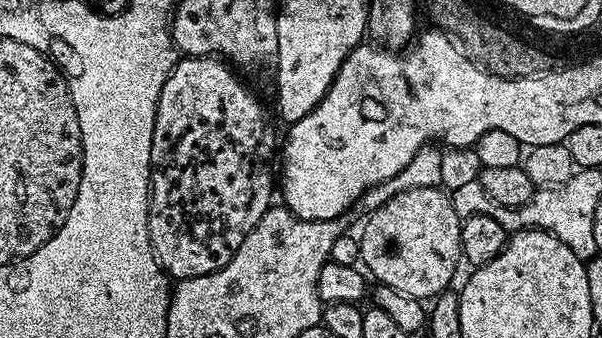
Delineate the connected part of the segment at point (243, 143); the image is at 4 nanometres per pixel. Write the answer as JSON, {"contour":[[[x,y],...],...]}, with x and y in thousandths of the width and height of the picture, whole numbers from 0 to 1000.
{"contour":[[[301,166],[286,204],[286,219],[276,234],[269,257],[269,281],[262,293],[262,328],[252,402],[252,541],[246,598],[246,680],[249,683],[249,719],[259,749],[259,763],[266,769],[266,787],[281,822],[292,831],[307,831],[329,814],[349,814],[375,790],[375,778],[382,778],[395,731],[402,731],[402,707],[409,707],[409,695],[422,683],[429,648],[435,648],[435,636],[455,595],[452,586],[452,438],[457,429],[460,438],[462,405],[458,417],[437,305],[399,243],[397,225],[400,228],[400,219],[367,172]]]}

